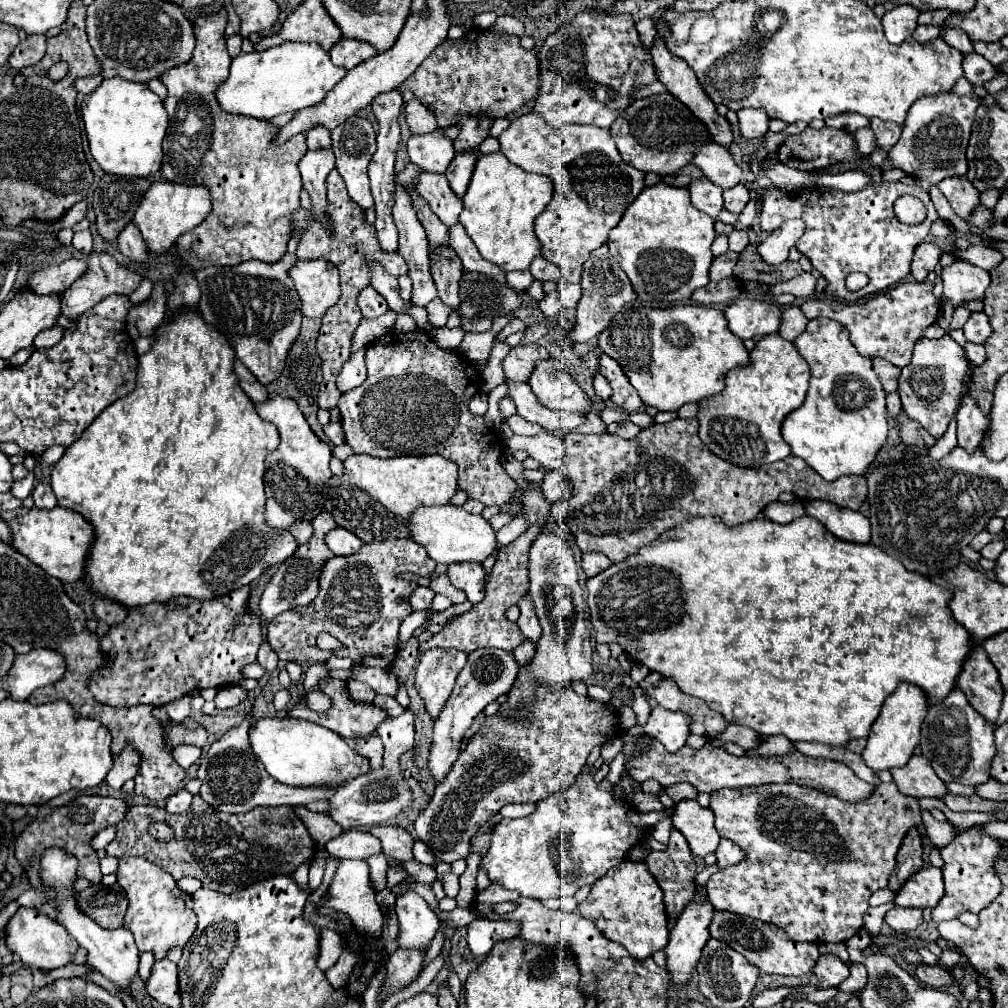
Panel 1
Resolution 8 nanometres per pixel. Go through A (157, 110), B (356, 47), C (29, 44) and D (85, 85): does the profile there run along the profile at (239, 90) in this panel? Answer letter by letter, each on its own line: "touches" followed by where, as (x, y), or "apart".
A: apart
B: touches (336, 64)
C: apart
D: apart

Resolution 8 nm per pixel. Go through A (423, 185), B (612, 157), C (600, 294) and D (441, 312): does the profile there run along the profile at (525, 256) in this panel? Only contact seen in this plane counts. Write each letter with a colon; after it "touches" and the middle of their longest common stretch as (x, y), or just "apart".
A: touches (462, 209)
B: touches (545, 205)
C: apart
D: apart

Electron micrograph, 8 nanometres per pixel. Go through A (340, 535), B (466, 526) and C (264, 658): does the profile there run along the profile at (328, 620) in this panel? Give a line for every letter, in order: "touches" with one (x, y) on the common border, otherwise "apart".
A: touches (349, 554)
B: touches (423, 549)
C: touches (272, 649)

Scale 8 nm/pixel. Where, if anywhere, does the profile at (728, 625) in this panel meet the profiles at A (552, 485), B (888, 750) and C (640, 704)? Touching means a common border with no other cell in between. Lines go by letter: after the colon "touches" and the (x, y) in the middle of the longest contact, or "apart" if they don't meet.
A: apart
B: touches (891, 694)
C: apart

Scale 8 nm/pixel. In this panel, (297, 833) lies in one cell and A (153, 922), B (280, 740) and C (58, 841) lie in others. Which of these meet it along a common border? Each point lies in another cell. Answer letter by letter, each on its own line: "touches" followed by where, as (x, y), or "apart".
A: touches (151, 862)
B: apart
C: touches (123, 817)

